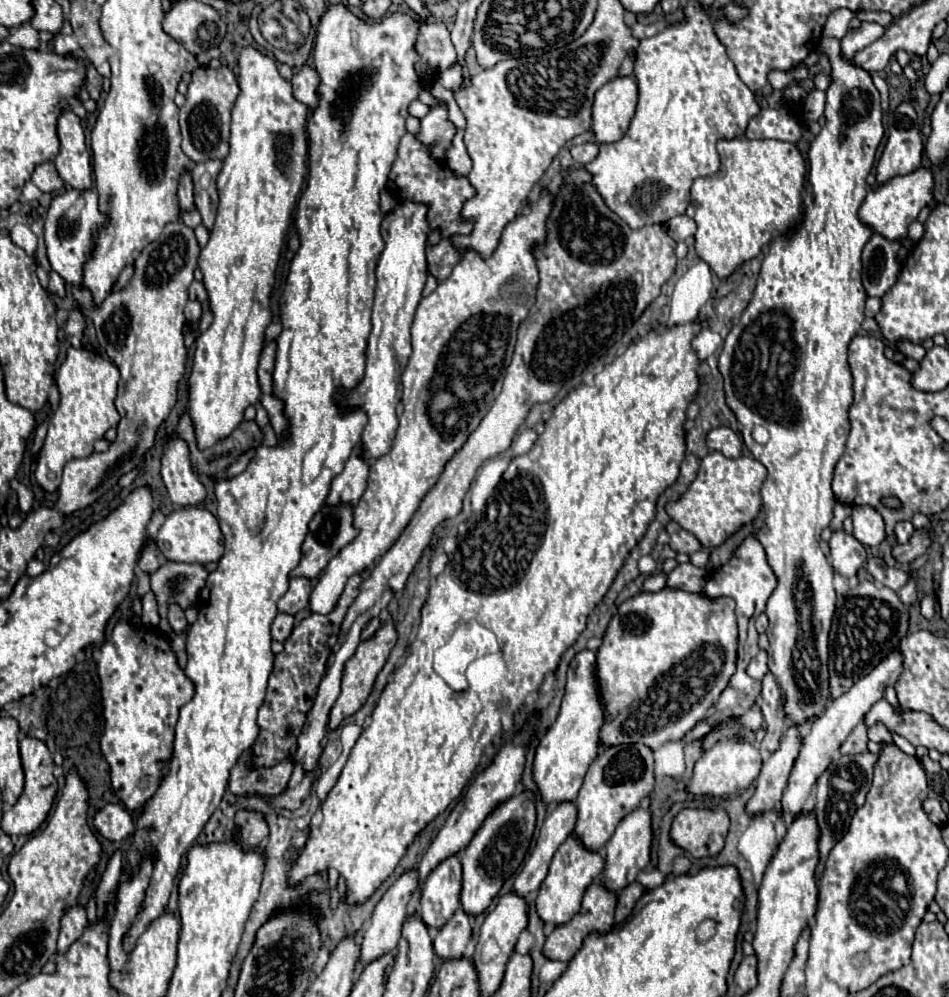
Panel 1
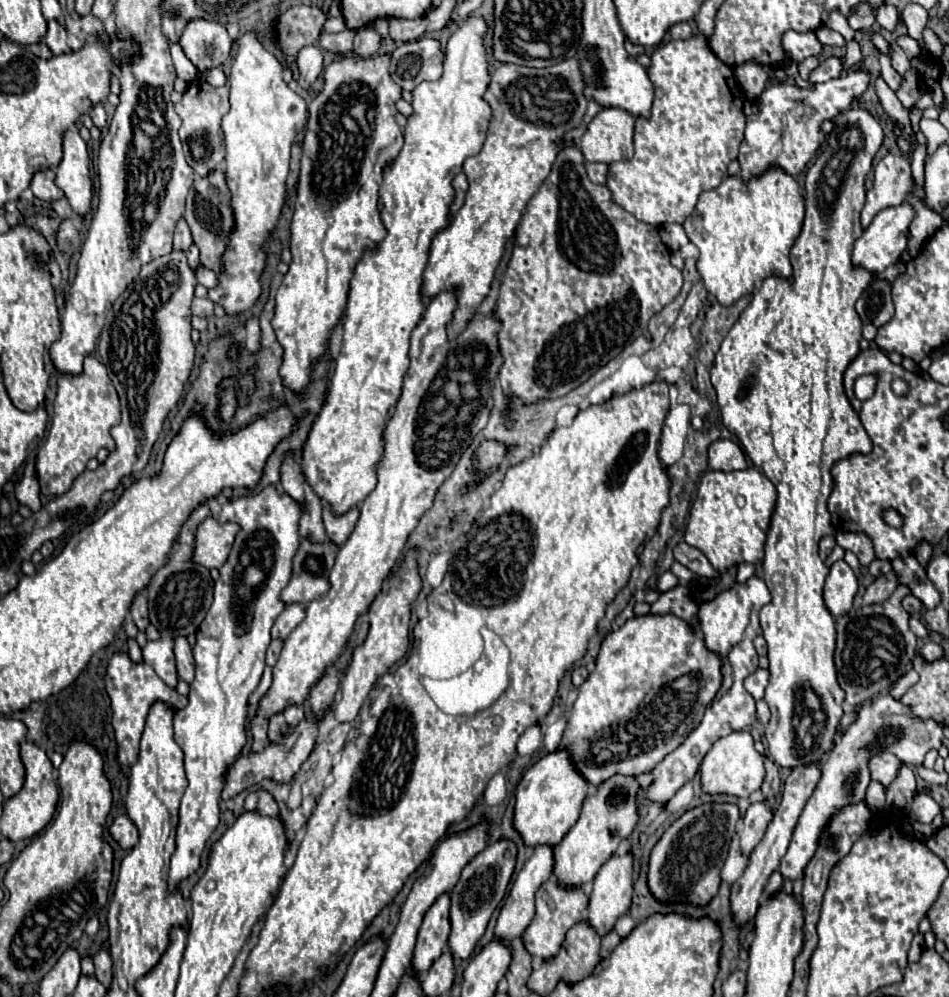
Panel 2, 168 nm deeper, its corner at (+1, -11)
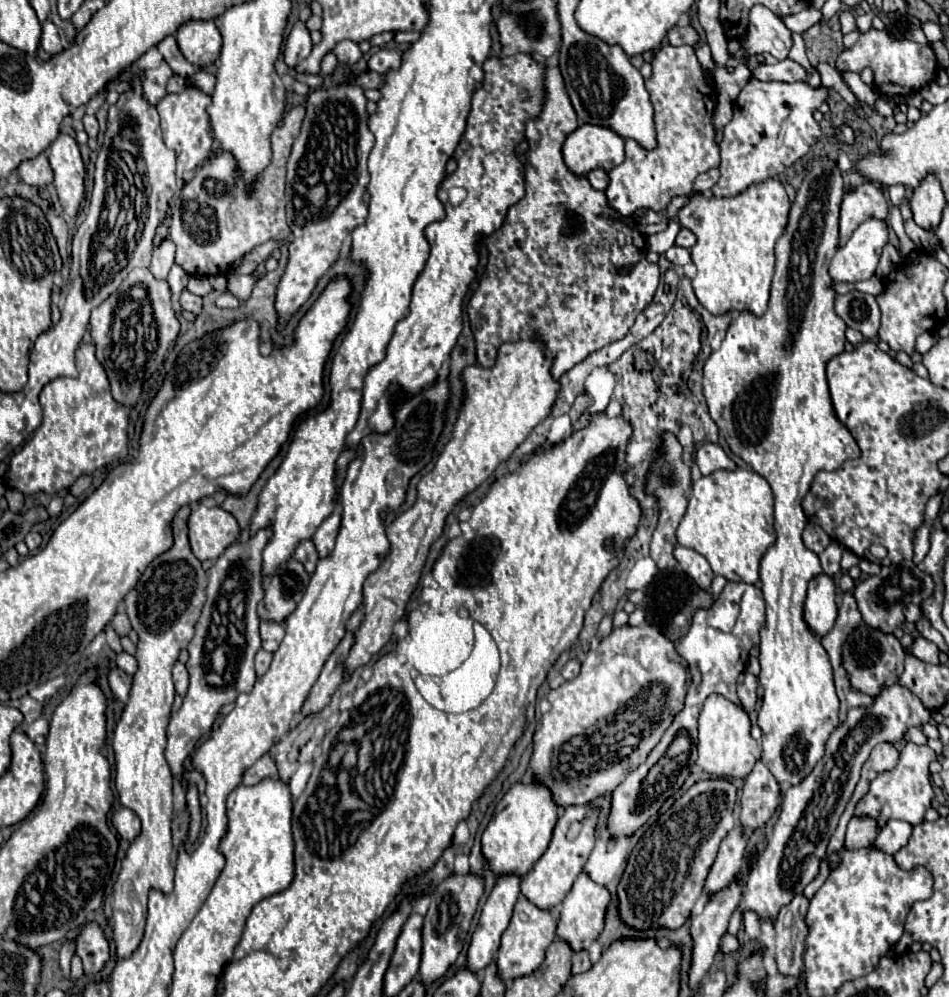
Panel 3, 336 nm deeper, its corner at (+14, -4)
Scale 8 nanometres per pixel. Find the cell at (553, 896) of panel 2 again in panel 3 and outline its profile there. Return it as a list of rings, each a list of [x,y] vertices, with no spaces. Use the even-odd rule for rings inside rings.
[[[521,895],[513,907],[511,925],[505,929],[501,937],[501,947],[497,951],[497,969],[503,981],[511,981],[513,977],[533,973],[543,961],[549,943],[555,939],[559,917],[551,909],[539,909],[525,895]]]

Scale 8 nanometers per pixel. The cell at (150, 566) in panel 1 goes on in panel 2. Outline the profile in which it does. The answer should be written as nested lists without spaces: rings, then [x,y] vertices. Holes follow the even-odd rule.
[[[138,594],[138,596],[136,596],[130,614],[132,614],[132,620],[134,620],[136,628],[144,632],[146,626],[148,626],[148,606],[146,606],[146,598],[144,598],[144,594]]]

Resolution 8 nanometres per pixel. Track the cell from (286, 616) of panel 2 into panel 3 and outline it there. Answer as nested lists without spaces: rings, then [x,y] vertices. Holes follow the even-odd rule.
[[[263,621],[261,623],[261,639],[265,651],[277,651],[277,645],[285,637],[285,625],[279,621]]]

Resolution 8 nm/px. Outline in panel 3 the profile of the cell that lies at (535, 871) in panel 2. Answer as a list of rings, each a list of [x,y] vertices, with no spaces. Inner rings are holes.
[[[503,873],[501,877],[497,877],[497,883],[495,883],[491,895],[487,897],[487,901],[483,905],[483,911],[481,911],[481,917],[479,917],[479,925],[477,925],[477,929],[473,933],[473,939],[471,939],[471,945],[469,945],[469,953],[467,953],[469,969],[479,971],[479,969],[483,969],[485,965],[489,965],[495,959],[497,949],[501,945],[501,935],[509,927],[513,905],[517,901],[517,897],[521,895],[521,879],[523,877],[515,875],[515,873]]]

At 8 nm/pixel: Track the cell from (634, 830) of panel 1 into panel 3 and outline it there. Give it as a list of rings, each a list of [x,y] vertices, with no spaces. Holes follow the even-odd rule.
[[[585,871],[577,877],[577,881],[573,883],[569,895],[563,899],[563,903],[559,905],[559,925],[557,925],[557,937],[561,937],[563,941],[569,941],[573,951],[581,951],[581,949],[589,949],[589,945],[599,937],[599,933],[603,931],[605,925],[605,913],[607,907],[611,903],[611,893],[607,887],[595,883]]]

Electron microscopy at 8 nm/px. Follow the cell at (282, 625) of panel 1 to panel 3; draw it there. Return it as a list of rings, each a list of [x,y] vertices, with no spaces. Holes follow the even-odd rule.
[[[259,649],[259,651],[257,651],[257,657],[255,657],[255,669],[257,669],[257,675],[265,673],[265,669],[269,667],[271,657],[273,657],[273,655],[271,655],[269,651],[265,651],[265,649]]]

